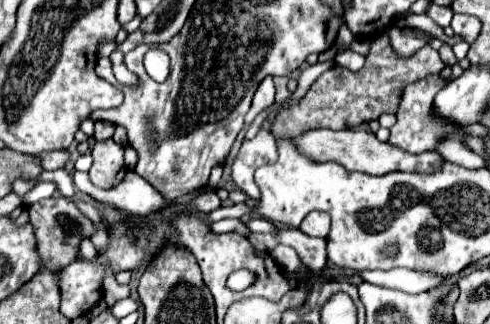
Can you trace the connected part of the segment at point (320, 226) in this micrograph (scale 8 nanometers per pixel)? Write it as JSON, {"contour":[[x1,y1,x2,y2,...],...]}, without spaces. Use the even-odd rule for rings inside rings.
{"contour":[[311,212,303,222,301,222,301,230,307,236,315,236,315,238,327,238,329,232,329,216,327,212]]}

